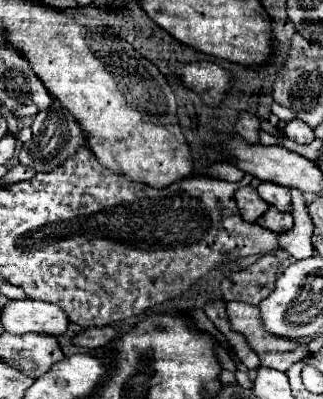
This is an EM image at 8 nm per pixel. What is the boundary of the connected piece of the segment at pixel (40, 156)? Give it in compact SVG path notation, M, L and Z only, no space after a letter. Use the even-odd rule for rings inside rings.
M53 99L49 109L43 109L41 113L35 115L31 129L33 129L33 137L19 151L19 163L25 167L31 167L37 173L41 173L41 171L49 173L49 171L57 169L57 165L63 165L69 157L73 157L73 153L77 153L79 147L87 147L87 139L89 139L85 135L85 131L81 129L79 121L65 107L61 107L61 103L57 99Z

